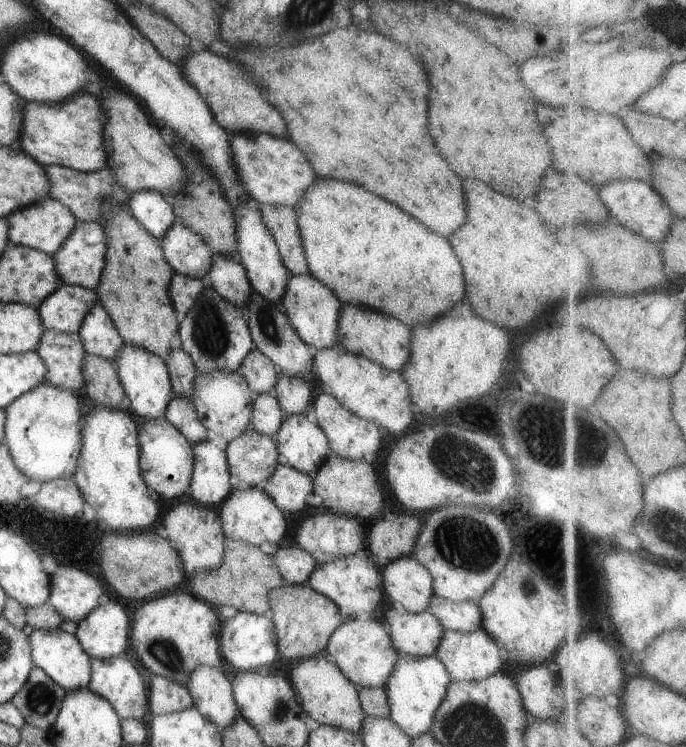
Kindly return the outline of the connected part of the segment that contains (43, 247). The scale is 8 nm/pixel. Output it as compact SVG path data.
M50 196L36 204L27 205L26 208L18 208L16 212L10 212L6 218L8 226L10 226L8 240L11 245L28 246L28 248L34 248L34 250L40 250L49 255L58 252L79 222L69 208Z

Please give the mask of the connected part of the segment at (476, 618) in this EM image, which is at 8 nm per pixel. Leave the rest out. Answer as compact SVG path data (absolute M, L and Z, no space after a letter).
M433 595L426 611L436 616L445 630L474 632L482 627L482 614L472 600L454 602Z

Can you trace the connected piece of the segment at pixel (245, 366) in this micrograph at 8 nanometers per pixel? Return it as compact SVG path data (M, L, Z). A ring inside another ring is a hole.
M258 348L250 350L248 356L242 360L239 371L246 379L248 386L258 394L270 393L278 382L277 366Z

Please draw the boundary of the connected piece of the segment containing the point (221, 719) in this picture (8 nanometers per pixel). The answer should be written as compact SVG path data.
M209 665L194 668L186 680L192 706L221 730L241 718L232 684L223 671Z

